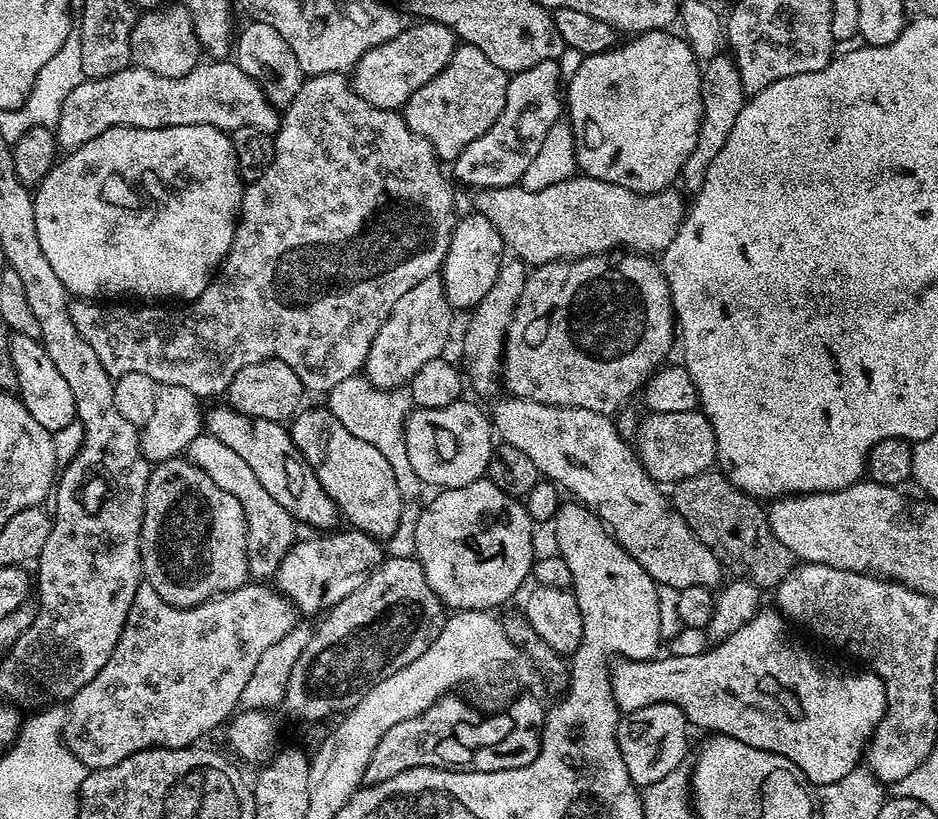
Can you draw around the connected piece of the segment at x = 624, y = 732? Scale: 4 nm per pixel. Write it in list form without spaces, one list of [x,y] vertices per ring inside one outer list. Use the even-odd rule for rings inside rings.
[[[651,704],[642,710],[631,710],[621,715],[620,728],[614,733],[614,739],[620,745],[620,757],[622,762],[626,762],[626,770],[636,785],[647,786],[658,782],[658,778],[666,778],[670,770],[685,763],[684,755],[688,752],[688,728],[690,722],[685,718],[684,711],[674,704]]]

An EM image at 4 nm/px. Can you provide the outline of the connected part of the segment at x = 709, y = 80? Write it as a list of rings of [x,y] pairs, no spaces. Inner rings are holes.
[[[719,54],[705,63],[701,71],[700,89],[702,90],[703,122],[700,124],[695,149],[686,160],[686,166],[680,175],[681,183],[688,184],[689,193],[699,192],[705,181],[706,171],[718,158],[718,153],[726,144],[726,138],[734,128],[735,119],[744,108],[746,93],[742,86],[740,72],[736,69],[735,61],[729,55]]]

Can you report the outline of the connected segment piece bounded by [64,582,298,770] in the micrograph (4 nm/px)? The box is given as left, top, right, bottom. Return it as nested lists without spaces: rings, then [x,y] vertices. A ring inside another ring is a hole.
[[[141,582],[138,586],[138,594],[134,594],[134,602],[130,605],[130,614],[126,614],[126,626],[118,638],[118,646],[114,646],[114,654],[110,654],[106,666],[102,666],[102,670],[98,670],[98,674],[94,674],[94,678],[90,678],[90,682],[86,682],[86,686],[82,686],[82,690],[78,690],[78,694],[74,694],[72,699],[67,701],[68,717],[64,723],[64,743],[88,770],[114,766],[122,762],[122,758],[130,758],[130,754],[147,748],[186,748],[195,745],[199,741],[196,740],[199,736],[214,731],[224,719],[227,721],[237,711],[242,690],[246,690],[246,682],[250,682],[250,674],[254,674],[254,666],[258,666],[258,658],[262,658],[262,654],[266,654],[267,648],[274,646],[278,638],[293,635],[295,628],[292,627],[295,626],[296,620],[298,621],[298,613],[291,602],[280,595],[275,587],[264,582],[249,582],[238,590],[228,592],[224,596],[216,596],[213,600],[207,600],[193,608],[174,606],[166,602],[162,594],[154,590],[154,586]]]

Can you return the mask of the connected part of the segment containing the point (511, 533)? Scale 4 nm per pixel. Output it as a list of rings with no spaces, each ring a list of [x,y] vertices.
[[[481,478],[470,482],[470,486],[458,486],[457,488],[445,488],[435,493],[429,504],[423,505],[423,512],[418,520],[417,530],[417,550],[415,559],[420,561],[422,570],[426,574],[426,582],[430,586],[430,590],[434,590],[437,598],[443,602],[445,609],[459,610],[461,612],[482,612],[485,610],[496,610],[499,604],[504,604],[520,587],[524,584],[524,579],[529,579],[534,563],[534,555],[532,556],[532,528],[534,529],[534,521],[528,517],[528,512],[524,508],[523,503],[517,497],[506,494],[502,490],[498,490],[498,486],[491,484],[487,478]]]

